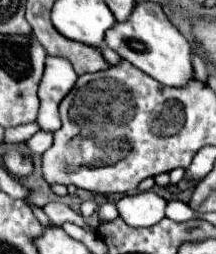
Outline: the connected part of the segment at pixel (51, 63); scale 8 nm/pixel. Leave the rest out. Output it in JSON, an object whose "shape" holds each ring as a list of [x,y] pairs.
{"shape":[[[46,57],[46,69],[44,77],[38,89],[40,97],[40,111],[38,111],[38,123],[44,131],[56,131],[60,127],[58,117],[58,103],[68,95],[68,91],[74,87],[78,75],[74,73],[72,65],[62,57]]]}

